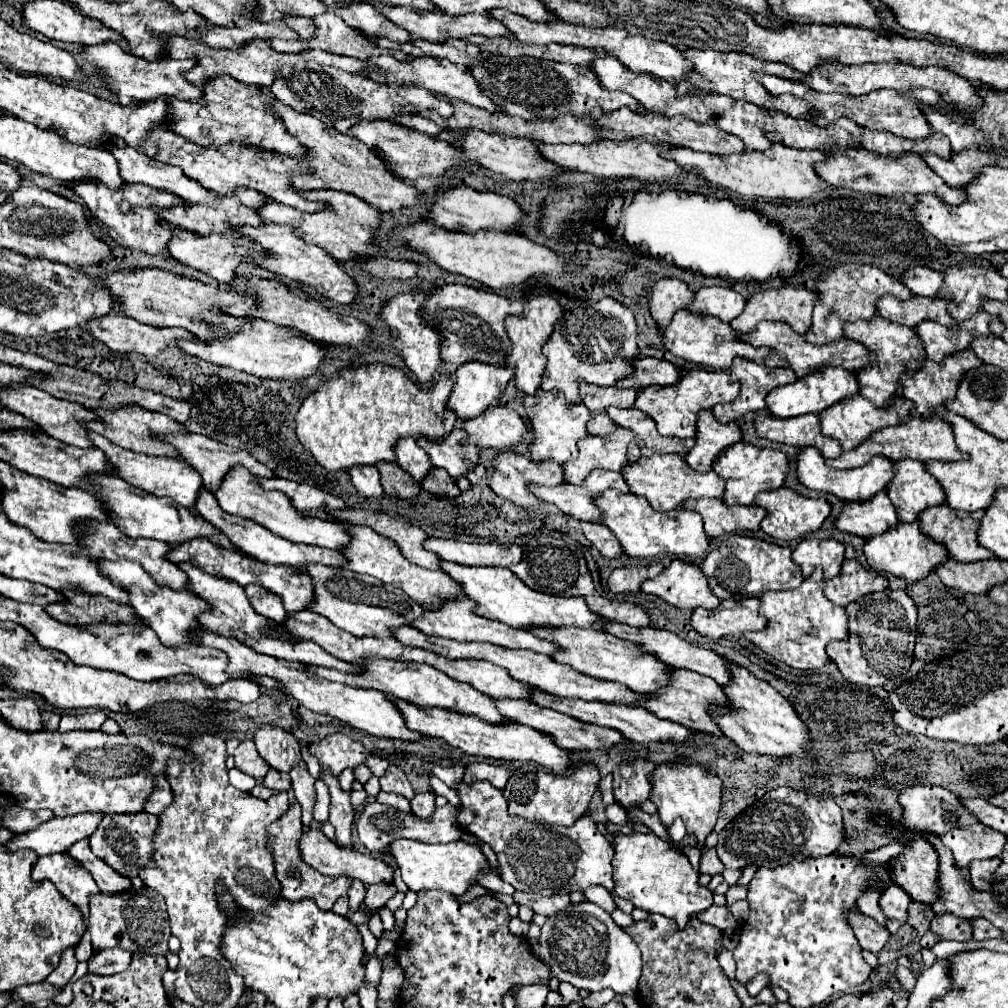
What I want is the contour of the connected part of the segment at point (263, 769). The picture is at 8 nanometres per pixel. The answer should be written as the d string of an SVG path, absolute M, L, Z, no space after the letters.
M243 740L233 756L235 756L235 768L253 776L255 780L261 780L269 770L269 764L259 756L259 752L255 752L253 740Z

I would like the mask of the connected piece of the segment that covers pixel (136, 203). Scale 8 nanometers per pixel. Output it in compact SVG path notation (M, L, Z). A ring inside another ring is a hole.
M81 180L67 184L67 188L71 188L81 198L81 202L87 206L97 224L101 224L103 234L113 238L117 244L125 248L139 248L151 256L169 258L167 248L163 248L163 244L167 244L167 236L171 236L171 226L159 220L159 210L181 202L181 198L177 198L175 194L159 192L145 184L125 184L119 190L111 190L103 182Z

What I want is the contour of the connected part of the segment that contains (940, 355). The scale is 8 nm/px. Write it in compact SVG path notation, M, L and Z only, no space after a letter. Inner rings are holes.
M979 310L971 318L959 322L951 328L939 324L935 320L923 320L915 326L915 332L927 350L927 358L943 360L949 354L969 348L969 344L975 336L991 334L989 322L991 322L991 314L987 314L985 310Z

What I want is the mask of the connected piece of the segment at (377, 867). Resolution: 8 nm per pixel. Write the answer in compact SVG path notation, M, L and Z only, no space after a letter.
M321 830L303 832L303 836L299 840L299 854L301 854L301 860L305 864L309 864L311 868L315 868L317 872L321 872L325 876L347 876L347 878L357 878L357 880L367 882L367 884L379 884L381 880L393 882L393 870L389 866L385 866L379 858L361 854L353 848L339 848Z

